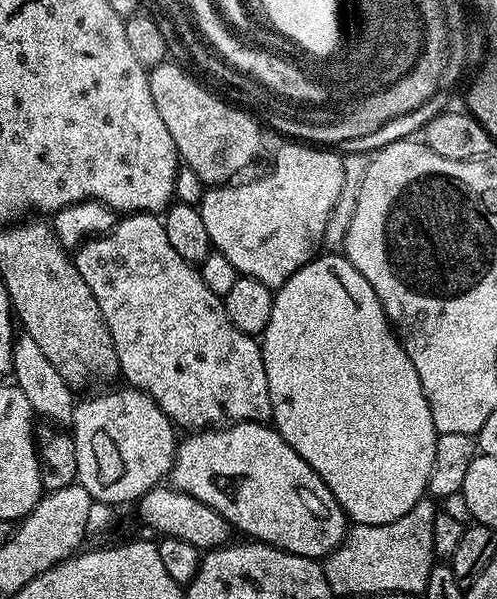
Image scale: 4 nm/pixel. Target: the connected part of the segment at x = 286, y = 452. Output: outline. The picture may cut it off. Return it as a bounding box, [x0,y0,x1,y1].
[168,423,348,561]

